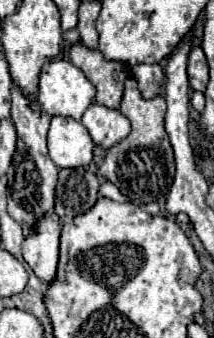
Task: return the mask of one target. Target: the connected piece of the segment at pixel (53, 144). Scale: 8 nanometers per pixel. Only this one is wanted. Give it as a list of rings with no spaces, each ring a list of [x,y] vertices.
[[[53,116],[47,132],[51,160],[59,168],[85,168],[93,160],[93,140],[87,128],[65,116]]]

